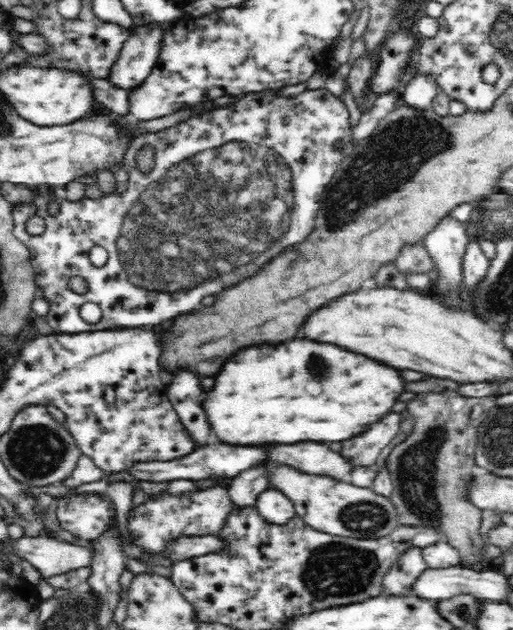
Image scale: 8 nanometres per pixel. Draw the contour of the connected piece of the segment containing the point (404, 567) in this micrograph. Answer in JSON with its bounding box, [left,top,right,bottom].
[381,549,428,596]

